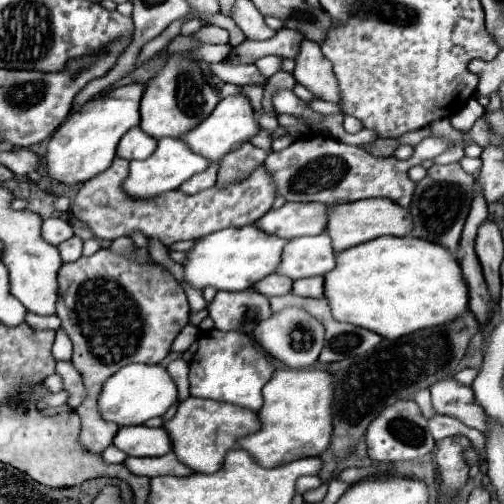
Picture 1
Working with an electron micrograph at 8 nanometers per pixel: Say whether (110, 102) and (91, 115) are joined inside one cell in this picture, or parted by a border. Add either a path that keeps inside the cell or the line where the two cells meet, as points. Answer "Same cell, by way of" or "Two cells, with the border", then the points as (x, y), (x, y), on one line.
Same cell, by way of (105, 116)

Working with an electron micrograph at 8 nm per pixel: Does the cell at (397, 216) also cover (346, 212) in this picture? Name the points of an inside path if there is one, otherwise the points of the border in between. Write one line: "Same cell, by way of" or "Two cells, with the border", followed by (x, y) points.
Same cell, by way of (370, 220)

